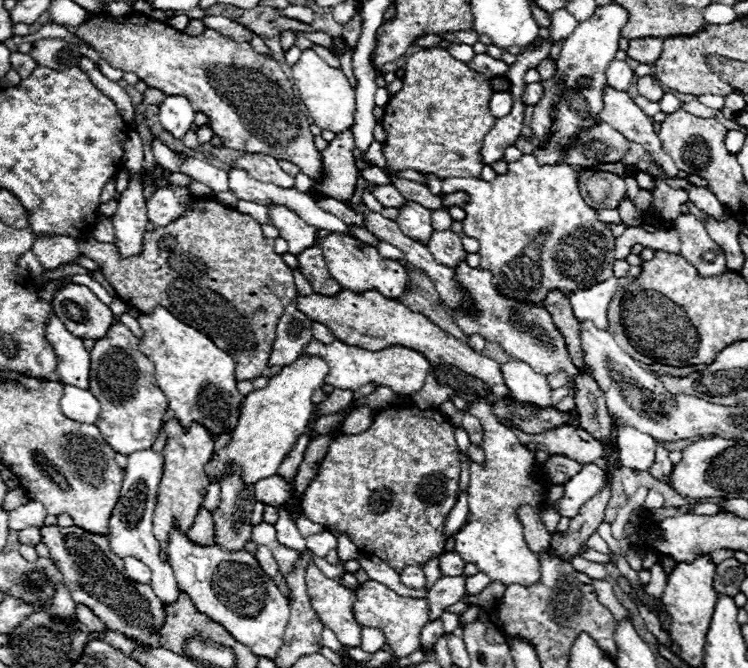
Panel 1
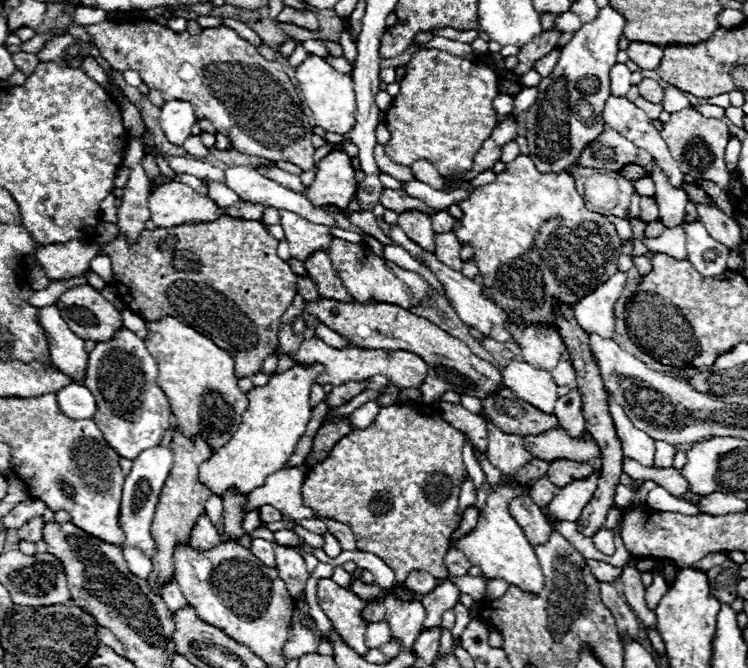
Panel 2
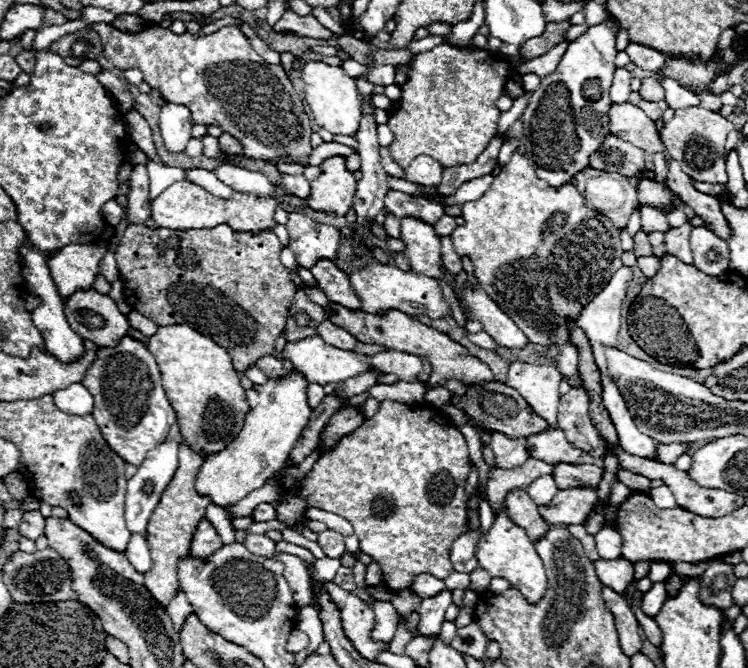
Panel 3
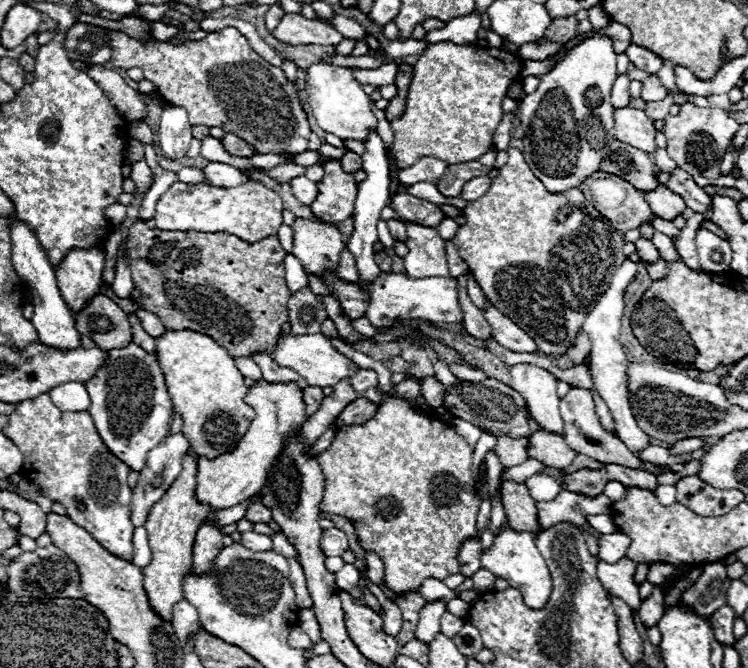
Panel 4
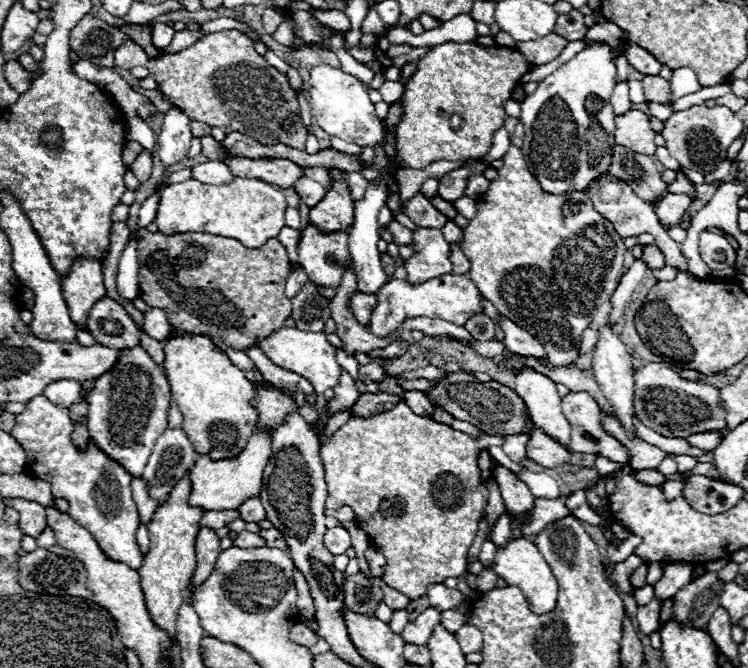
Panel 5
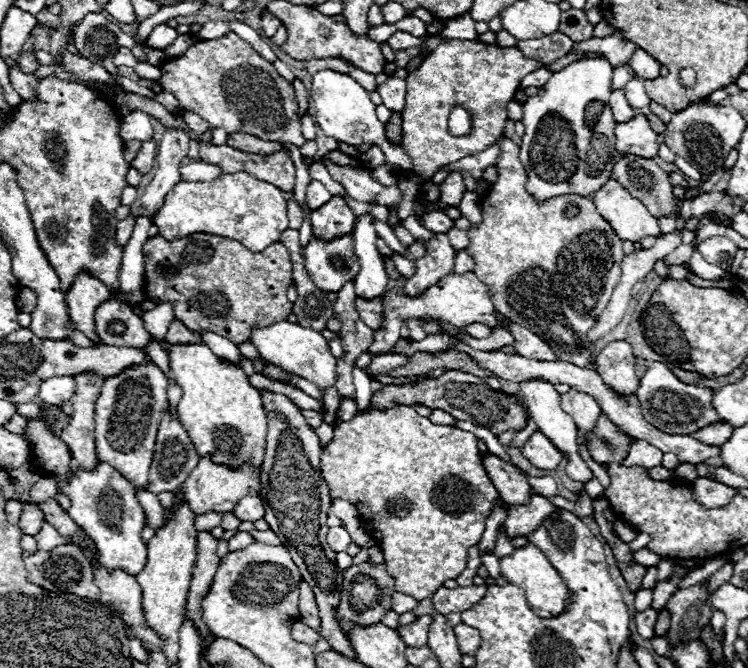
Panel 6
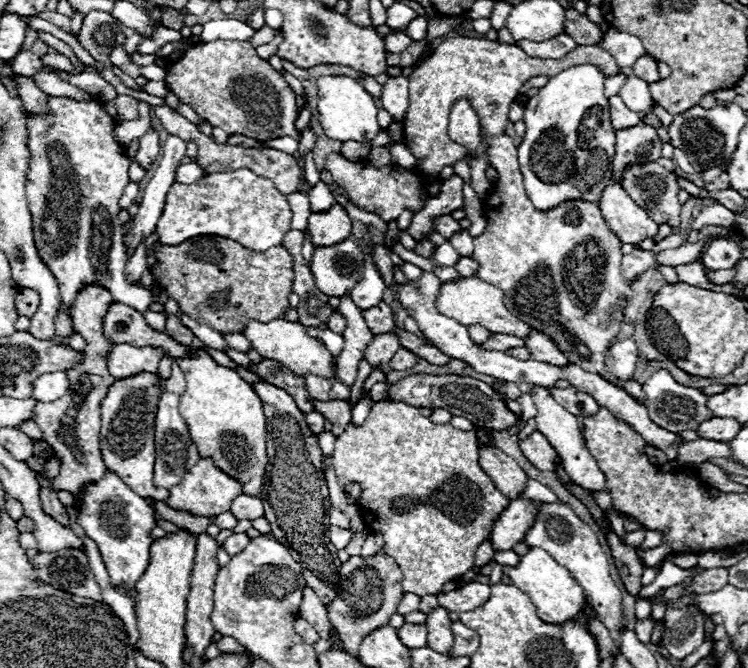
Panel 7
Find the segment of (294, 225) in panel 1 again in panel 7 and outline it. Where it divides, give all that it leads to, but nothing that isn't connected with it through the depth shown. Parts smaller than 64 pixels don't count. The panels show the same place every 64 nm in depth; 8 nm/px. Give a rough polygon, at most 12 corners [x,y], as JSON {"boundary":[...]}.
{"boundary":[[354,240],[312,250],[310,272],[328,296],[350,292],[362,274]]}

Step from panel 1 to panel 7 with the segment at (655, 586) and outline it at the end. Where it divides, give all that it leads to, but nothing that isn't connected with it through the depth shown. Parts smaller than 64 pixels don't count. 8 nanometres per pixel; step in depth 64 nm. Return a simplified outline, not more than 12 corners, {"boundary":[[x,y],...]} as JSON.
{"boundary":[[652,616],[636,620],[636,636],[640,642],[650,642]]}

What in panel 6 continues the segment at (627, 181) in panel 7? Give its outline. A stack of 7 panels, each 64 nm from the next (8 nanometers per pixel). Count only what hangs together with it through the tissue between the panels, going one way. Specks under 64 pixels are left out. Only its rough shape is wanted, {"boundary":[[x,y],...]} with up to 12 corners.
{"boundary":[[622,154],[612,176],[652,216],[674,210],[668,174],[656,162]]}

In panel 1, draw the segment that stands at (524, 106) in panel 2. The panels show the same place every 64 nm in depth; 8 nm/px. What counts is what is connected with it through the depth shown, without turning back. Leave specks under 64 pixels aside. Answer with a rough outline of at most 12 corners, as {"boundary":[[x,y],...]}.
{"boundary":[[540,82],[528,84],[524,104],[538,104],[544,88]]}

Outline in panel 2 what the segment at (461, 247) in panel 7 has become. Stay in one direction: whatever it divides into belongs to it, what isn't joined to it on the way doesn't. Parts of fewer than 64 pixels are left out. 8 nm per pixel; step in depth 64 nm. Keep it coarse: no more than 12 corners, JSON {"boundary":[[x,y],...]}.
{"boundary":[[448,212],[432,216],[434,232],[452,230],[454,220]]}

